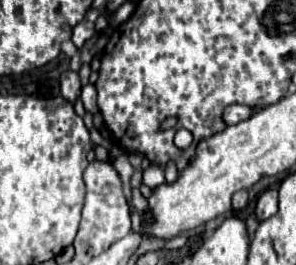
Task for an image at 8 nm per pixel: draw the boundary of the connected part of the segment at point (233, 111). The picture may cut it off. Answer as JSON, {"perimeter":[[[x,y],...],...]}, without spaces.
{"perimeter":[[[230,104],[224,108],[224,114],[222,114],[222,120],[226,122],[226,126],[232,126],[232,124],[238,124],[242,120],[248,120],[252,116],[252,108],[250,106],[244,106],[244,104]]]}

